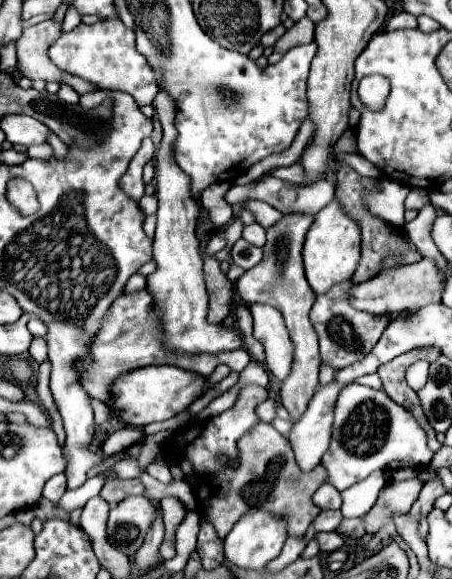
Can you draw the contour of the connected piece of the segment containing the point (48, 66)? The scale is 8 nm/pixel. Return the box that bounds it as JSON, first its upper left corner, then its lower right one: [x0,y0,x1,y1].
[17,20,97,94]

